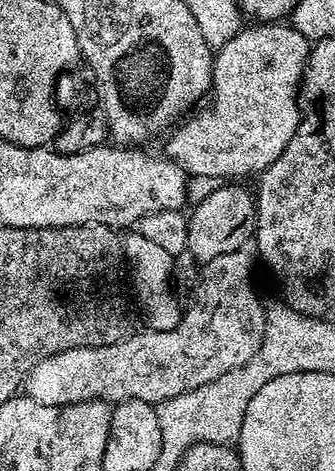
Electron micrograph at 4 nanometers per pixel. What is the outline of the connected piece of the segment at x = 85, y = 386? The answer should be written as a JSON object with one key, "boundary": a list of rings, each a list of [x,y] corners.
{"boundary":[[[241,250],[221,254],[219,258],[207,261],[199,269],[196,291],[190,297],[192,305],[183,309],[180,325],[174,330],[143,330],[137,336],[129,334],[110,346],[62,350],[34,366],[24,382],[23,391],[34,402],[42,402],[42,406],[66,406],[87,400],[141,400],[158,405],[166,403],[170,398],[178,398],[178,394],[198,390],[198,386],[206,386],[206,382],[214,382],[214,378],[230,374],[230,370],[238,370],[238,366],[254,358],[264,337],[266,308],[263,303],[260,305],[260,296],[252,285],[252,260],[254,264],[251,251]]]}

